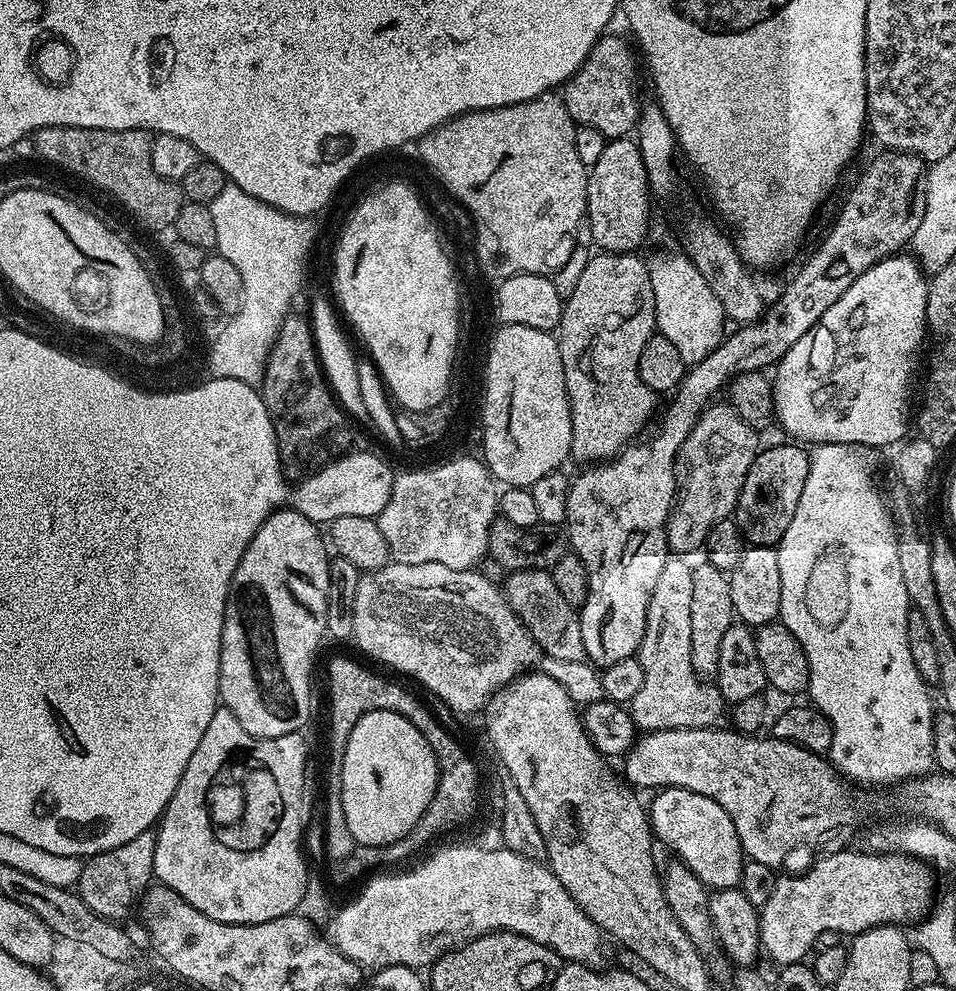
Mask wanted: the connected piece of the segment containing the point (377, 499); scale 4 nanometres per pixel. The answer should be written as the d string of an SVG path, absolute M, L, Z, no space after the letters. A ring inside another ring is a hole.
M348 452L330 461L309 480L302 481L300 488L293 490L290 504L317 526L331 525L332 521L343 516L375 518L386 506L386 502L390 502L393 479L394 471L382 457L372 452Z

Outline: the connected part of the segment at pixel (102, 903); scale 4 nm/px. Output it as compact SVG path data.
M149 830L130 838L130 842L122 842L122 846L114 846L114 850L99 852L87 857L82 866L80 880L75 891L98 914L107 920L124 922L132 912L132 903L145 895L146 889L154 880L154 850L156 849L155 831Z

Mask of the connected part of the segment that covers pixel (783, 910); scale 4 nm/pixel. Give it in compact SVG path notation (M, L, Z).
M829 851L821 855L824 857L809 872L796 877L781 875L777 879L774 894L770 894L770 902L766 902L763 908L759 909L760 947L763 955L765 957L768 955L776 966L801 963L816 948L818 934L826 930L855 934L879 924L908 926L908 923L911 925L913 922L919 922L928 915L934 904L934 899L932 900L934 872L929 865L916 859L915 856L899 852L848 851Z

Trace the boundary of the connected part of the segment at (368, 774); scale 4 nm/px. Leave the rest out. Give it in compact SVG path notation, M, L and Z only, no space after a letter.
M389 708L361 712L358 722L350 731L342 757L340 786L343 813L357 845L378 846L401 840L420 821L426 809L432 807L439 773L430 742L426 742L424 735L409 720L402 718L402 714L391 712Z

